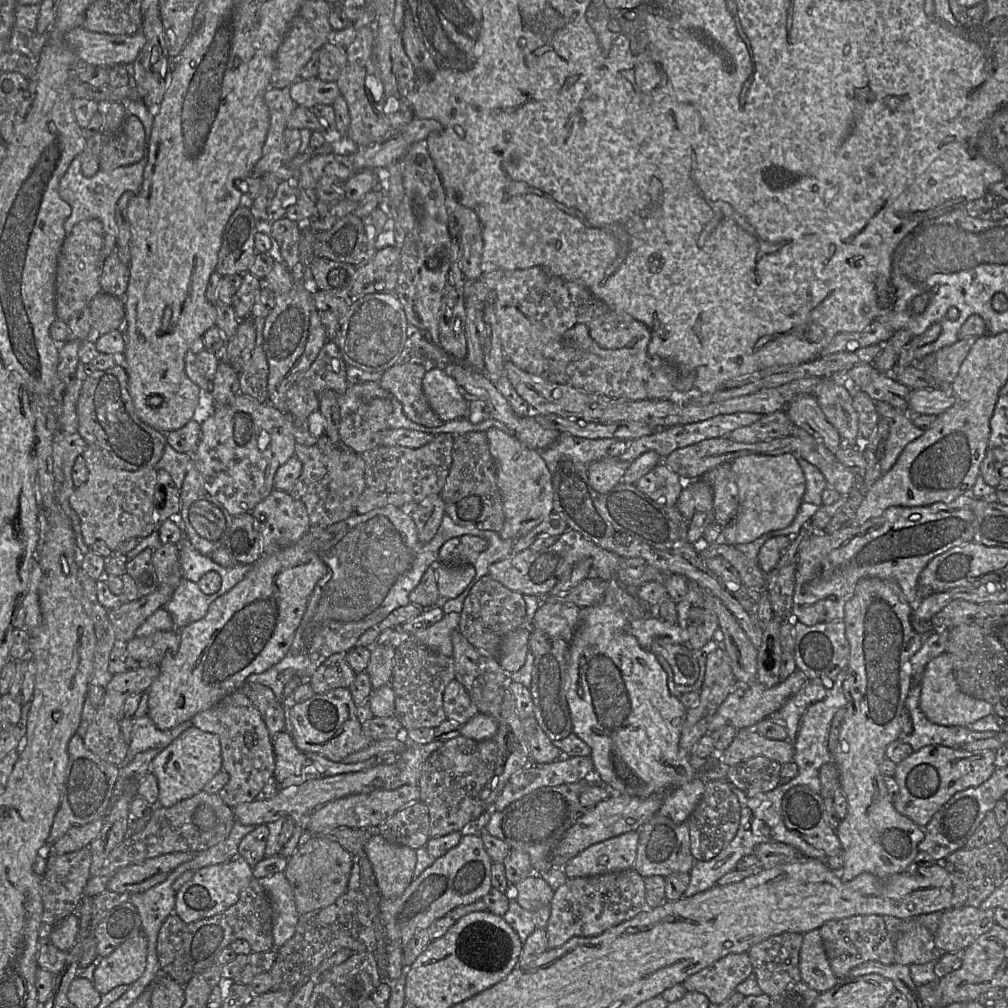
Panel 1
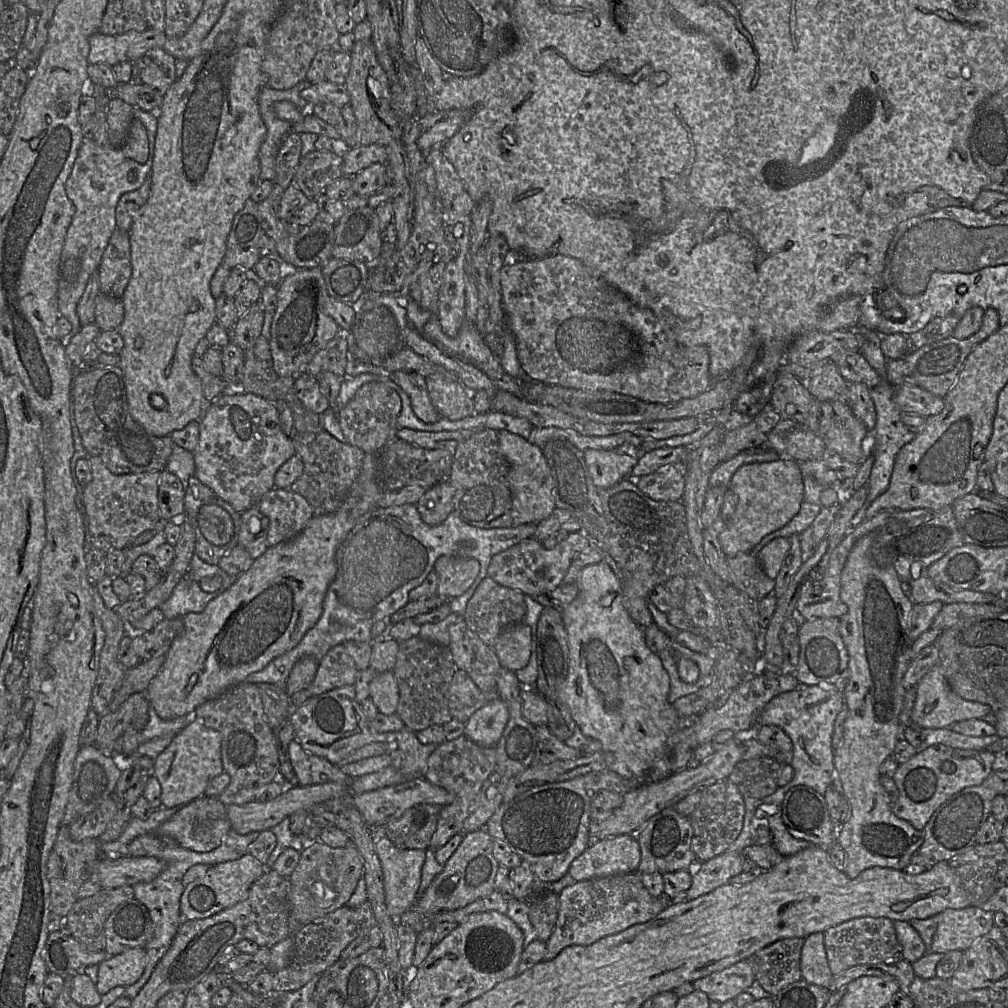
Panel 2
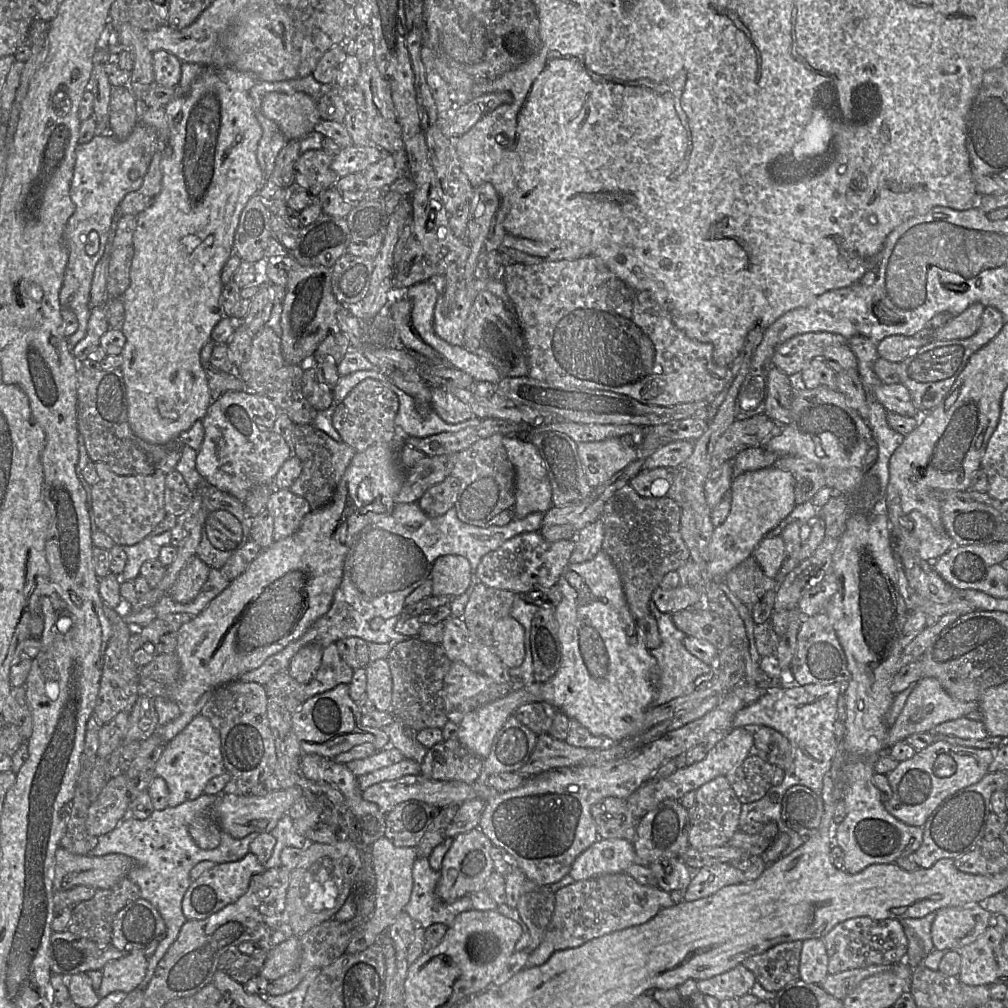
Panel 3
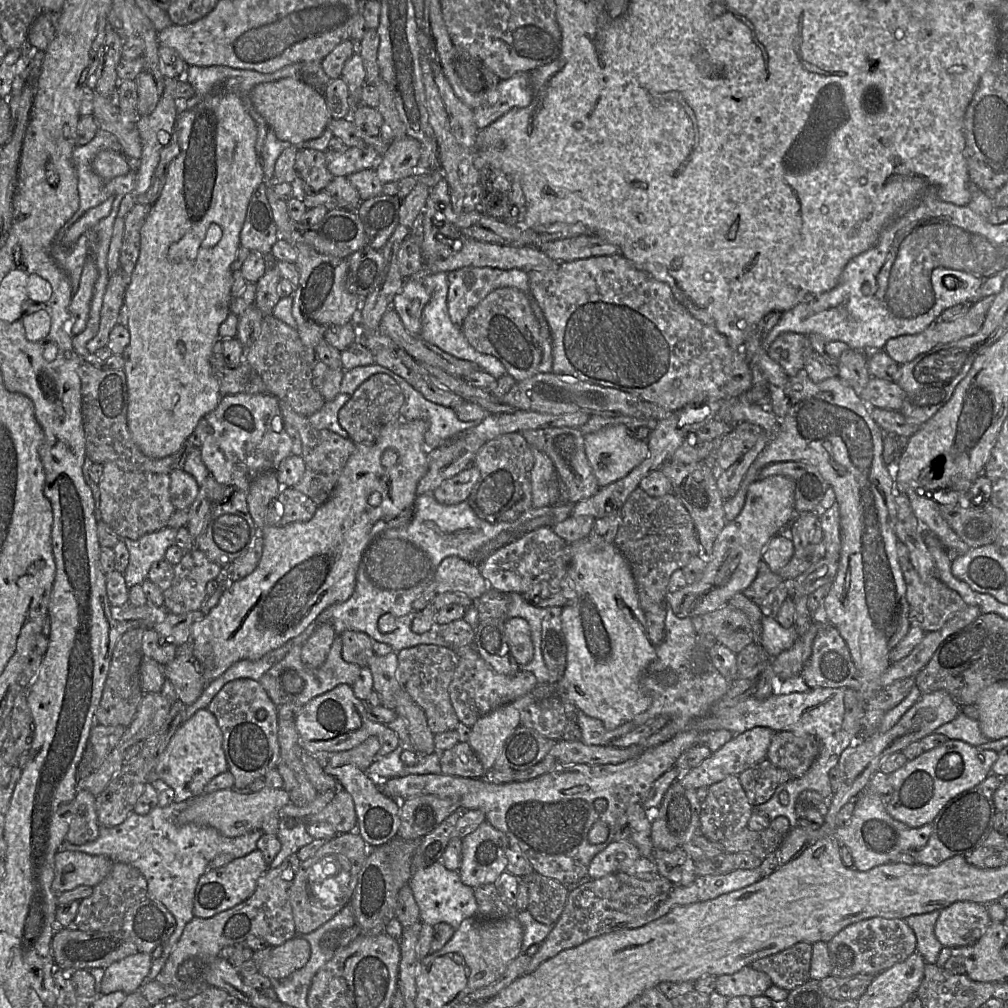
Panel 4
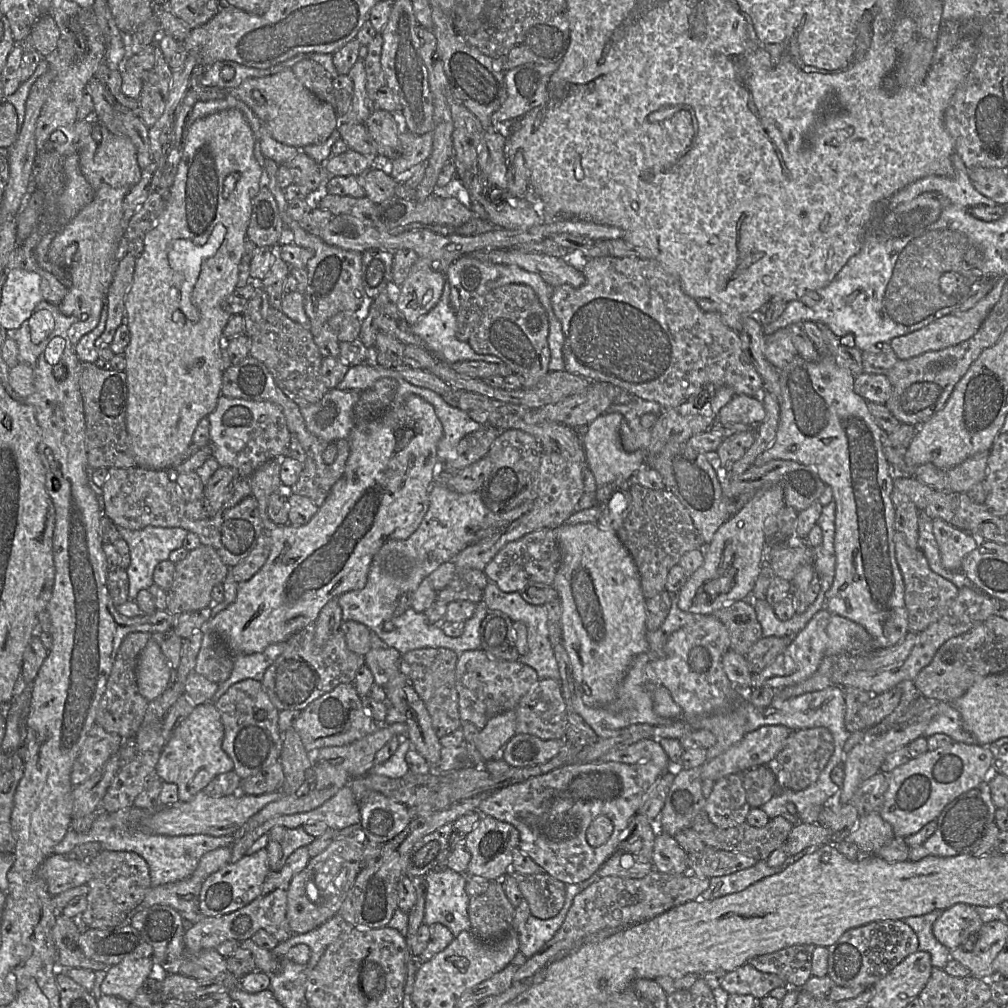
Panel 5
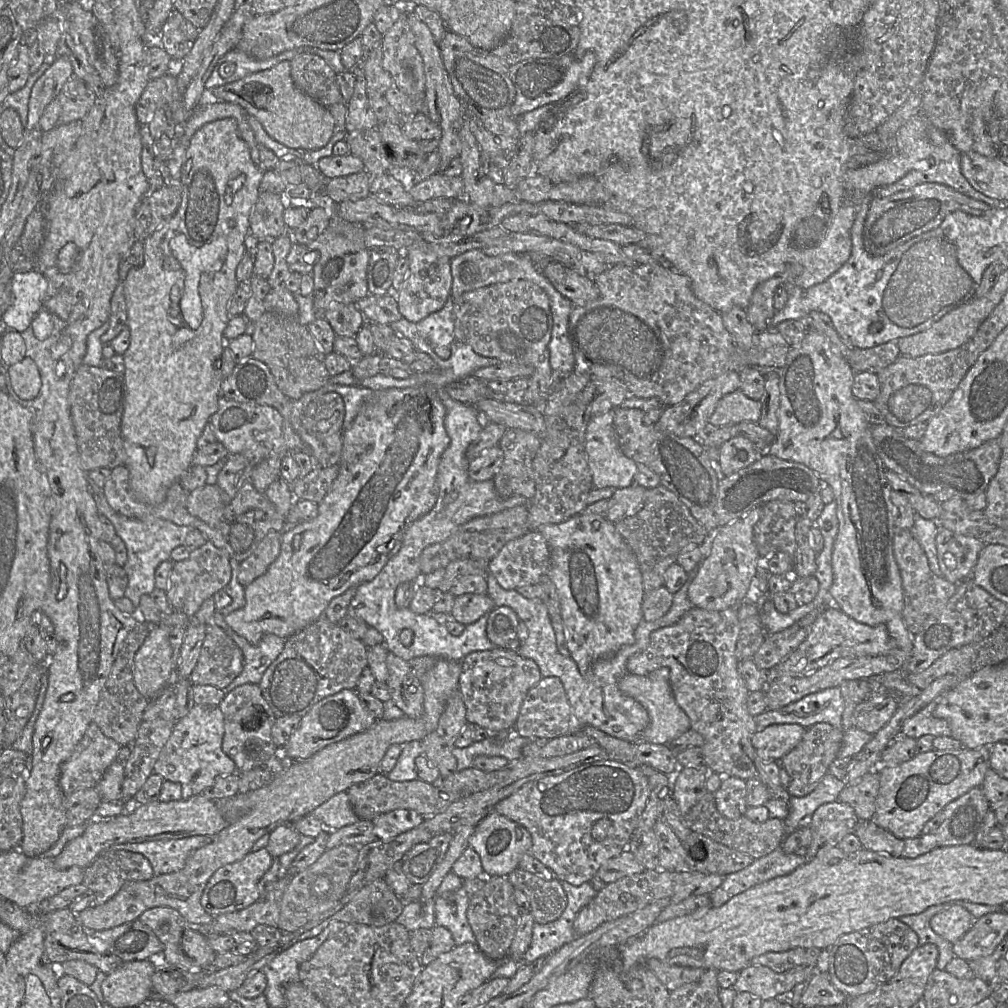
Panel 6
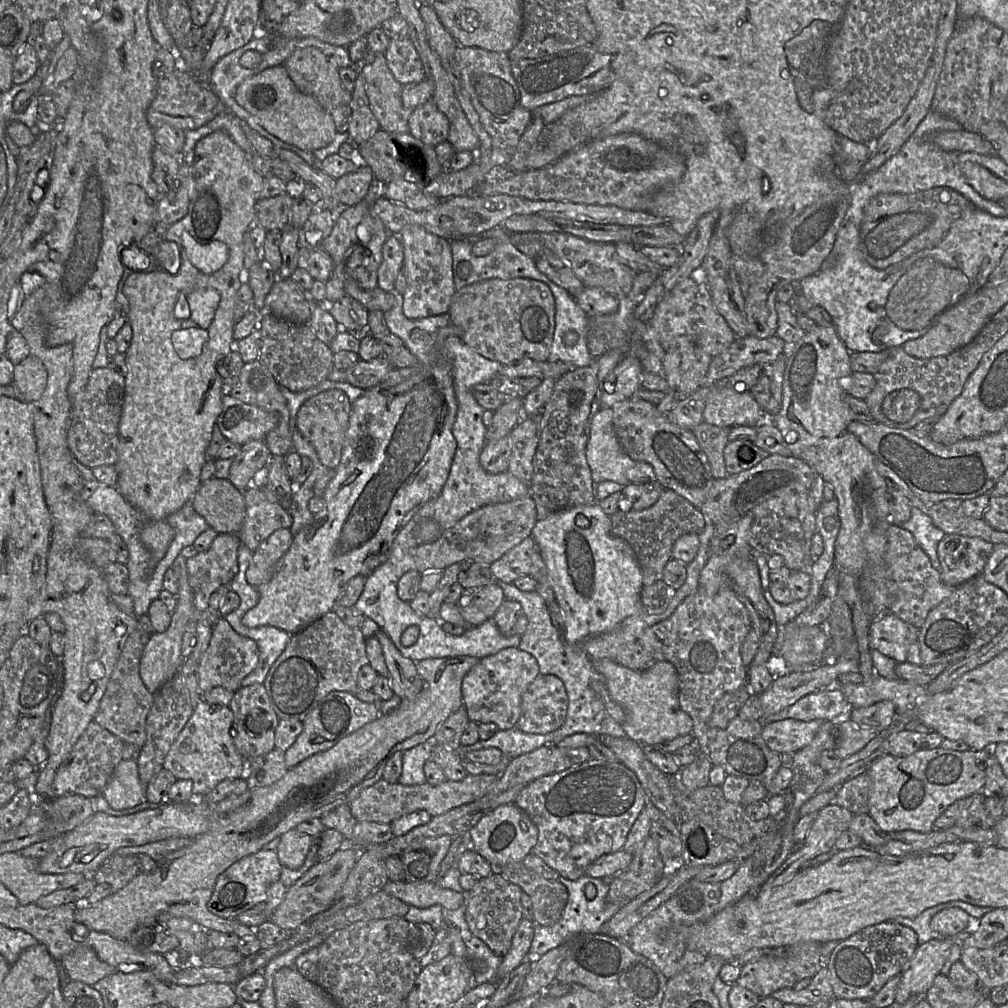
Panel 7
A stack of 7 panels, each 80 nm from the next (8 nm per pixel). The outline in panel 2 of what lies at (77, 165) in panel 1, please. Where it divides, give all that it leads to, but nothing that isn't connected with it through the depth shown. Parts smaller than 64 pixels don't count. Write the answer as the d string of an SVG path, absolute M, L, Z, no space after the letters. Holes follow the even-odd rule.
M135 109L135 117L144 125L148 138L148 158L145 163L140 164L126 158L120 148L114 148L109 143L108 145L99 145L92 139L83 140L65 184L67 197L74 204L75 213L66 232L61 264L71 258L77 259L80 262L80 271L74 282L67 282L60 277L58 283L58 309L72 325L71 332L62 338L63 343L69 342L81 330L82 325L77 314L77 306L91 275L100 266L110 237L117 228L116 206L120 197L124 193L139 189L151 171L158 125L157 114ZM130 171L134 171L137 175L134 182L128 179Z

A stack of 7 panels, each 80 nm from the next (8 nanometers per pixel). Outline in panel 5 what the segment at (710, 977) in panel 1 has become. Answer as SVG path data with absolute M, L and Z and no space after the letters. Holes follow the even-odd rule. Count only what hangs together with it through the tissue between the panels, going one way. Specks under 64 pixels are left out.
M749 963L727 973L720 985L729 995L752 995L756 999L768 996L775 988L786 986L779 976L761 972Z

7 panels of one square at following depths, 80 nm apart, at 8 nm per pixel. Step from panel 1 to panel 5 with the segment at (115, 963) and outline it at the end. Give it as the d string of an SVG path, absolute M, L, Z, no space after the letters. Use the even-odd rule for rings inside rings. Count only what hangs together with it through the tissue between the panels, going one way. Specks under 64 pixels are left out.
M150 957L128 959L110 966L101 984L101 993L130 1003L150 978L152 968L153 960Z

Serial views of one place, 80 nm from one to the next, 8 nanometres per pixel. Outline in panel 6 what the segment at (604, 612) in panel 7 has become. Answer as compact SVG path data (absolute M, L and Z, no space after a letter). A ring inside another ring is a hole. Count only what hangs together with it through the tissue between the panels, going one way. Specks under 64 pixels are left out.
M583 511L559 524L541 525L537 531L545 538L550 549L549 577L560 599L566 647L581 675L592 679L592 666L595 662L635 642L635 629L644 619L642 602L645 592L639 563L632 549L606 517Z

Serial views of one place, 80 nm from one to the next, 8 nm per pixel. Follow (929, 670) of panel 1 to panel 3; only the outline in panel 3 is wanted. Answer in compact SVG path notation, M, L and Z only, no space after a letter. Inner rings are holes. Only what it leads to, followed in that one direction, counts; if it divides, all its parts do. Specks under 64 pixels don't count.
M934 677L922 678L912 690L896 722L889 727L887 734L887 753L897 742L906 740L917 733L933 731L938 725L966 717L970 712L979 709L977 702L963 702L951 696Z

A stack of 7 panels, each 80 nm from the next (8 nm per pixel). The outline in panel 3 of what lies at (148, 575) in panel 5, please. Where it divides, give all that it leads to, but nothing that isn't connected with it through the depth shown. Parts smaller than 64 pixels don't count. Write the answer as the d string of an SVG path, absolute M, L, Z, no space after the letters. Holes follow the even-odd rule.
M165 531L156 536L147 536L142 541L129 546L123 546L127 554L127 562L121 580L133 581L140 575L142 564L151 559L157 559L161 548L171 542L171 532Z

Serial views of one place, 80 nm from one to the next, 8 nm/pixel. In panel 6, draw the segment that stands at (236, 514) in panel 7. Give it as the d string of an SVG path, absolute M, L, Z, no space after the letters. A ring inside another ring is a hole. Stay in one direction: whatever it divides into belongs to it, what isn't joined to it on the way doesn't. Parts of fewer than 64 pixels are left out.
M205 484L188 494L189 513L212 528L219 528L231 499L217 484Z

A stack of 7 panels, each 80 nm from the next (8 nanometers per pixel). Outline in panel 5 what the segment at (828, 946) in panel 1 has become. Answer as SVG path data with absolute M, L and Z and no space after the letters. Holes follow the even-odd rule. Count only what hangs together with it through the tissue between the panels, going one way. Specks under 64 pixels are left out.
M902 920L871 922L847 930L833 945L827 947L828 977L842 987L870 988L906 957L918 950L915 932Z

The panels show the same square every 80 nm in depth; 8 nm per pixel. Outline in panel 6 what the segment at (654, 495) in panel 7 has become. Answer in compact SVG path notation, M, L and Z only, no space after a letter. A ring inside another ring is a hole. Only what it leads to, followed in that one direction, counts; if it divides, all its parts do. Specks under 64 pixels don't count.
M636 483L629 487L615 489L614 494L608 499L606 519L616 524L636 515L644 507L646 490Z

